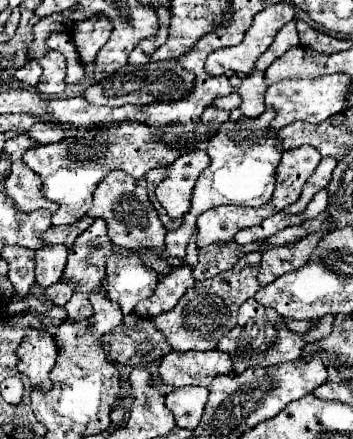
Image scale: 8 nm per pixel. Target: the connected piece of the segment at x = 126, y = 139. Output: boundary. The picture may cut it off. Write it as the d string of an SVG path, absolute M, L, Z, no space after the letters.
M120 123L110 125L104 131L82 131L72 139L62 139L52 145L36 145L24 153L24 163L32 167L42 177L42 193L48 201L58 203L57 211L52 215L52 225L72 225L80 221L92 207L92 191L100 179L110 171L120 169L132 177L144 177L146 171L154 167L170 165L182 151L170 149L158 137L152 135L152 129L142 123Z

